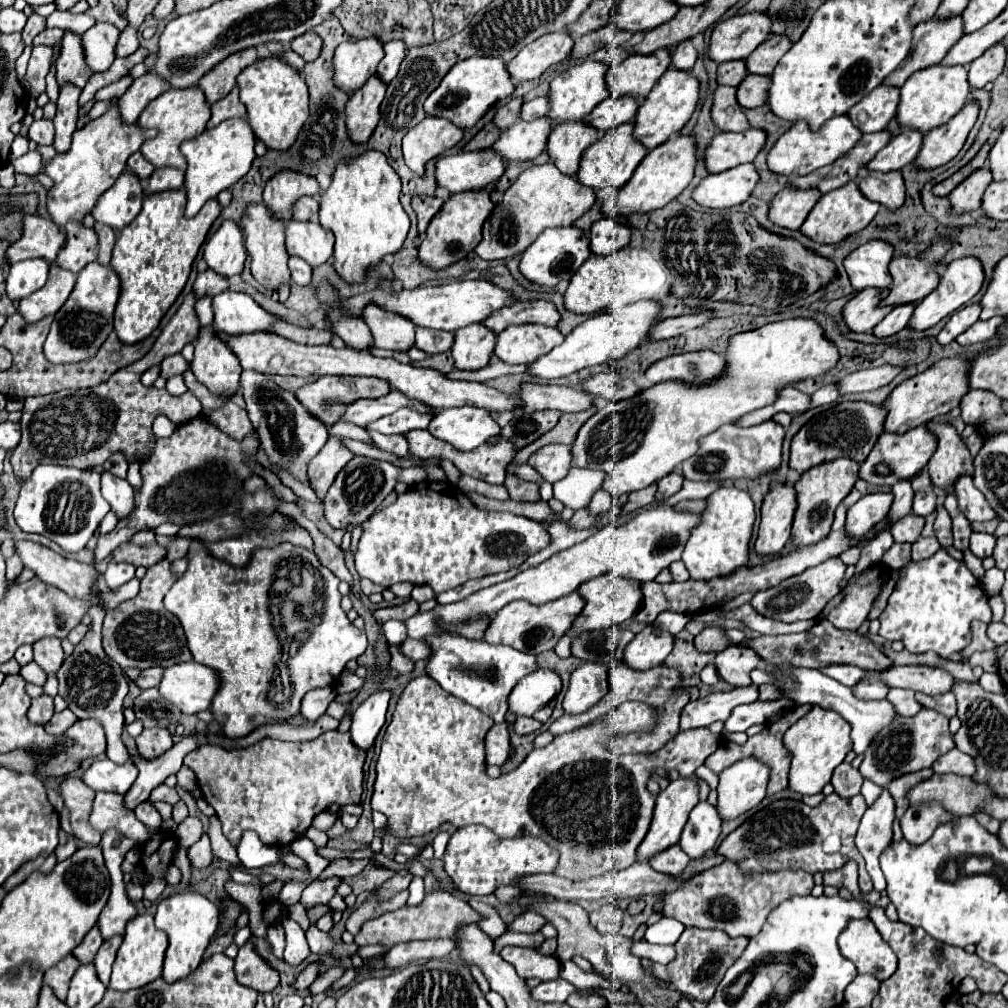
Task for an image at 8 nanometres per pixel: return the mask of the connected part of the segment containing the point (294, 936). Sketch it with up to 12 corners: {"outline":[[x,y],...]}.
{"outline":[[291,918],[283,920],[285,962],[299,966],[309,956],[305,932]]}

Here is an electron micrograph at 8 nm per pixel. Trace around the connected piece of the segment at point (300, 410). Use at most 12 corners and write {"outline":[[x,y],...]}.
{"outline":[[241,372],[249,420],[269,460],[309,484],[327,428],[291,392]]}

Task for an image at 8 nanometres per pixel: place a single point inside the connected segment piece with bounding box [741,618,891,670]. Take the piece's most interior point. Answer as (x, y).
(822, 645)

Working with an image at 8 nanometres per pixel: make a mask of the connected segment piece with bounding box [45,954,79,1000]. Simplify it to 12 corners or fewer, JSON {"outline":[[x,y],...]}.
{"outline":[[69,954],[45,970],[45,986],[65,1000],[69,982],[79,968]]}

